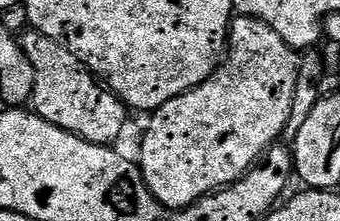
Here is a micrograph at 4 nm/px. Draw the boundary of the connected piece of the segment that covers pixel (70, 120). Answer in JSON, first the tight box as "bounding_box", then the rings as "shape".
{"bounding_box":[19,31,127,146],"shape":[[[25,31],[19,37],[21,49],[35,67],[32,108],[47,123],[58,125],[84,141],[112,146],[125,129],[127,106],[86,69],[82,61],[66,45],[36,31]]]}

